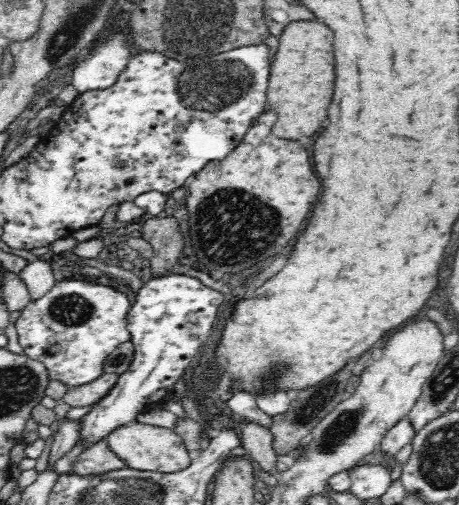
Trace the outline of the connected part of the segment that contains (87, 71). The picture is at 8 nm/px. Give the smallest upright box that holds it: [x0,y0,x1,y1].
[69,31,133,94]

